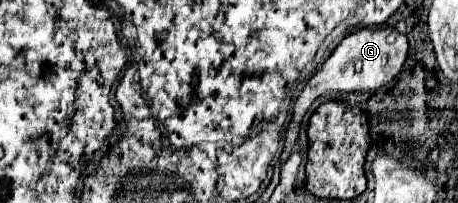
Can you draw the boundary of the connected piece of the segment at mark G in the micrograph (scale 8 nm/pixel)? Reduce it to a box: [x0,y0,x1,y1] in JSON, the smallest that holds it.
[280,28,408,162]

